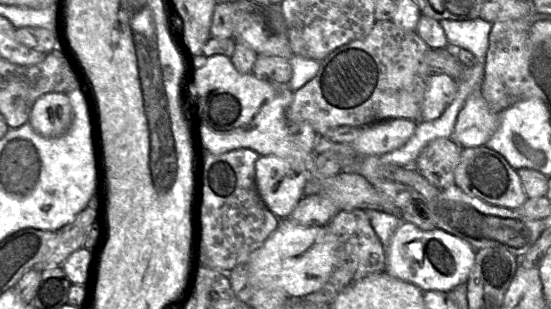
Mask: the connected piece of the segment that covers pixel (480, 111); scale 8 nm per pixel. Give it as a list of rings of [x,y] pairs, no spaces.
[[[481,89],[474,90],[466,99],[452,139],[462,148],[484,146],[499,125],[499,114],[492,112]]]

